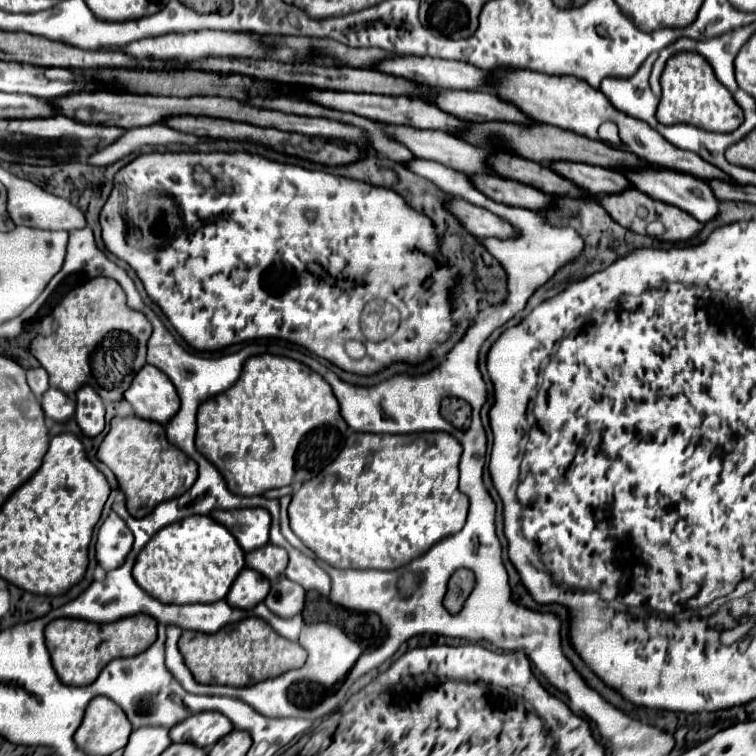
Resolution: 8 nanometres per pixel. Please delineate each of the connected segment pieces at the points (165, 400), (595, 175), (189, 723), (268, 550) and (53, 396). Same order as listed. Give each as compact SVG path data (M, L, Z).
M145 365L125 391L125 399L141 419L165 425L179 411L179 395L175 385L153 365Z
M553 161L549 163L549 169L571 183L577 183L577 187L585 189L591 195L603 195L603 193L619 193L629 187L629 181L625 175L617 171L609 171L603 167L593 167L585 163L573 163L573 161Z
M201 711L171 727L169 737L175 743L193 743L197 747L211 747L233 729L229 719L219 711Z
M267 543L265 547L259 547L259 549L251 551L251 553L247 553L245 561L247 561L249 569L255 569L261 575L265 575L269 581L275 581L275 579L279 579L283 575L289 559L287 559L285 549Z
M51 387L49 391L45 391L41 407L45 411L45 417L55 421L67 421L75 411L75 401L71 395L63 393L61 389Z

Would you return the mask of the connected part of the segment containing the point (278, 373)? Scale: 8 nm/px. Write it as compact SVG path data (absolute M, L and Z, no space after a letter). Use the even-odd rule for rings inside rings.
M271 353L249 357L245 361L245 367L243 367L241 377L237 379L237 383L233 387L229 387L227 391L223 391L221 395L215 395L209 401L201 403L201 407L197 411L197 437L195 437L195 445L223 473L229 491L233 491L235 495L261 495L267 489L277 489L277 487L291 485L299 467L309 469L309 479L315 477L321 469L325 469L339 455L341 447L345 445L345 437L347 437L347 423L343 421L343 417L339 413L339 403L337 403L337 399L335 399L329 383L319 373L315 373L313 369L309 369L305 363L289 359L289 357L281 357L281 355L271 355Z

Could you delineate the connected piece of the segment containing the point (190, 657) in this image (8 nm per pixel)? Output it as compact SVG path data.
M245 617L233 625L221 627L217 633L195 633L183 631L179 639L179 651L191 669L195 681L215 683L215 685L255 685L263 679L277 677L285 671L297 669L305 663L307 655L303 647L277 635L263 619Z

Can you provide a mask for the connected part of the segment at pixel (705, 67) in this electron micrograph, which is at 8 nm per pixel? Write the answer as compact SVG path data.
M681 51L673 55L661 75L661 101L657 107L657 121L663 125L675 125L675 123L687 123L695 125L705 131L715 133L731 133L743 123L743 111L735 103L733 95L717 81L711 65L705 61L705 57L689 51Z

